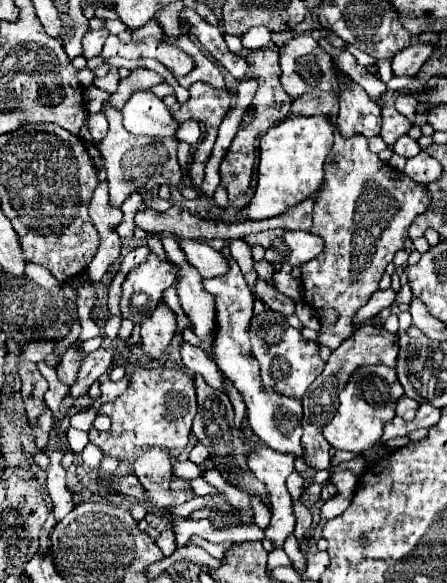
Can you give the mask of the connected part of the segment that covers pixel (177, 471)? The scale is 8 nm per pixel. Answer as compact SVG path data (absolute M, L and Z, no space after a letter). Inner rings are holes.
M186 460L186 462L174 462L174 466L172 466L172 476L190 480L190 478L200 476L200 468L198 468L196 464L192 464L190 460Z

